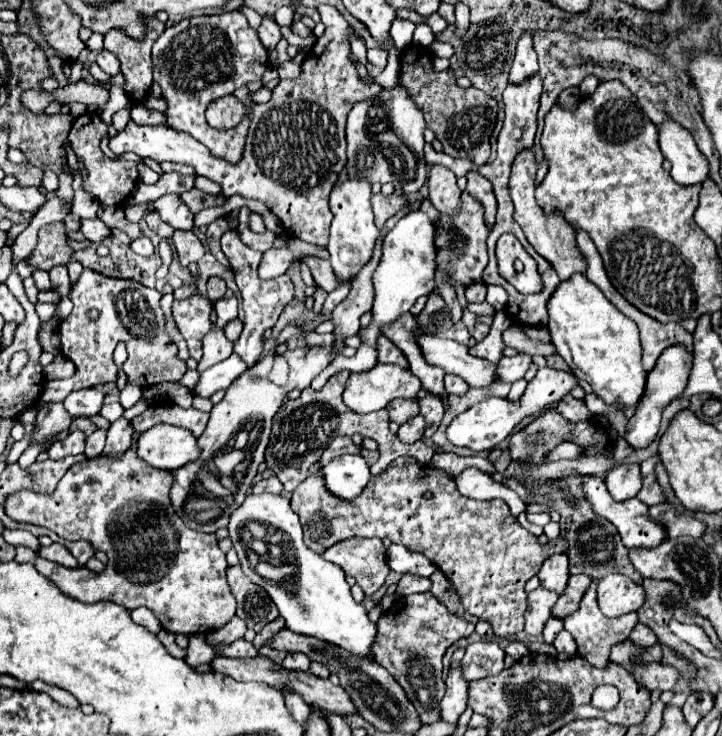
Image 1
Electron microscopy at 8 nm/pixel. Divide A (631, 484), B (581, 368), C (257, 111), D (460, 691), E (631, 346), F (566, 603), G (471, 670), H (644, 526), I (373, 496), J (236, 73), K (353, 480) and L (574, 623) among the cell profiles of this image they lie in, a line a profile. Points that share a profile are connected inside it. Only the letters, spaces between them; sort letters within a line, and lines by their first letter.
A
B E
C
D
F
G
H
I
J
K
L

